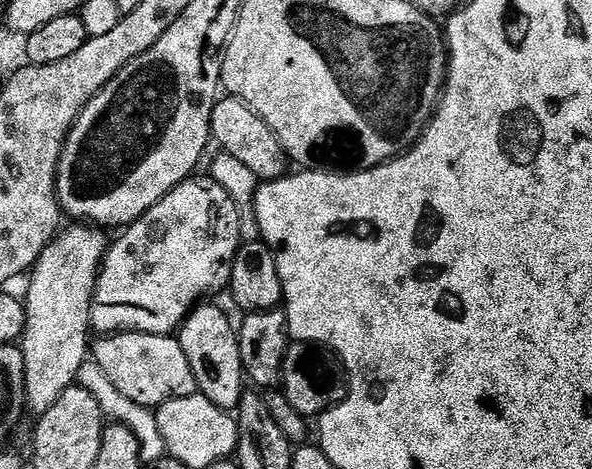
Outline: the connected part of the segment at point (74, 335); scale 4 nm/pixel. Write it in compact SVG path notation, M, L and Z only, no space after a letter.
M81 223L73 228L63 230L44 247L35 263L29 278L27 295L23 297L26 309L25 329L21 336L21 350L25 361L25 407L32 416L44 415L61 397L66 387L75 383L75 377L83 362L89 357L89 339L87 331L91 327L91 298L95 292L99 268L106 255L109 239L102 230Z

